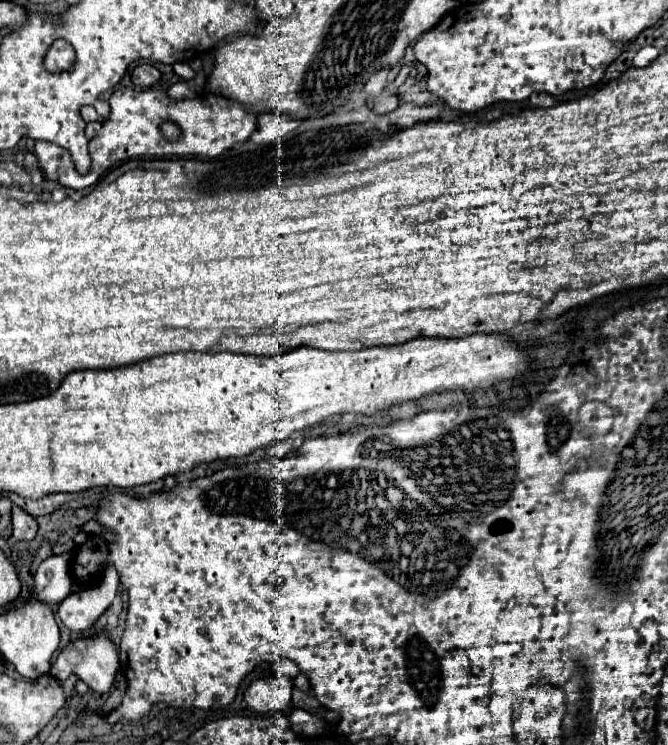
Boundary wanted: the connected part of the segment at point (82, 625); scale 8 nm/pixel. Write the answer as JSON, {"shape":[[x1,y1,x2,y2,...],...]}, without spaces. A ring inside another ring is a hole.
{"shape":[[107,566,103,572,103,580,79,594,69,594,59,604,59,618,61,622,71,628,71,632,81,632,91,628,93,622,109,608,115,594,119,590,119,574,115,566]]}

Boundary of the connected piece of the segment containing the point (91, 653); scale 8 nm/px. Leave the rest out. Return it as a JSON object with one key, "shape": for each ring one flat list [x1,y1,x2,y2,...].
{"shape":[[101,632,101,634,93,634,91,638,81,638,81,640,69,642,65,646,65,650,61,650,61,654,57,656,57,662,51,668,51,676,57,680,65,681,71,674,75,674,91,690,105,694,111,690,117,670,119,670,119,648,105,632]]}

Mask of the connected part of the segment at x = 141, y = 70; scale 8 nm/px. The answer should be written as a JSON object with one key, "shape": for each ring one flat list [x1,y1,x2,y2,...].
{"shape":[[141,64,141,66,137,66,137,68,131,72,133,84,135,84,135,86,141,86,141,88,153,86,159,78,161,78,159,70,157,70,155,66,151,66,151,64]]}

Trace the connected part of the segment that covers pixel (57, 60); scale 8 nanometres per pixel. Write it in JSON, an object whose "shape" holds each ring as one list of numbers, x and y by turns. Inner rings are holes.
{"shape":[[57,39,51,45,44,58,44,64,49,72,61,72,69,70,75,62,75,50,69,42,63,39]]}

